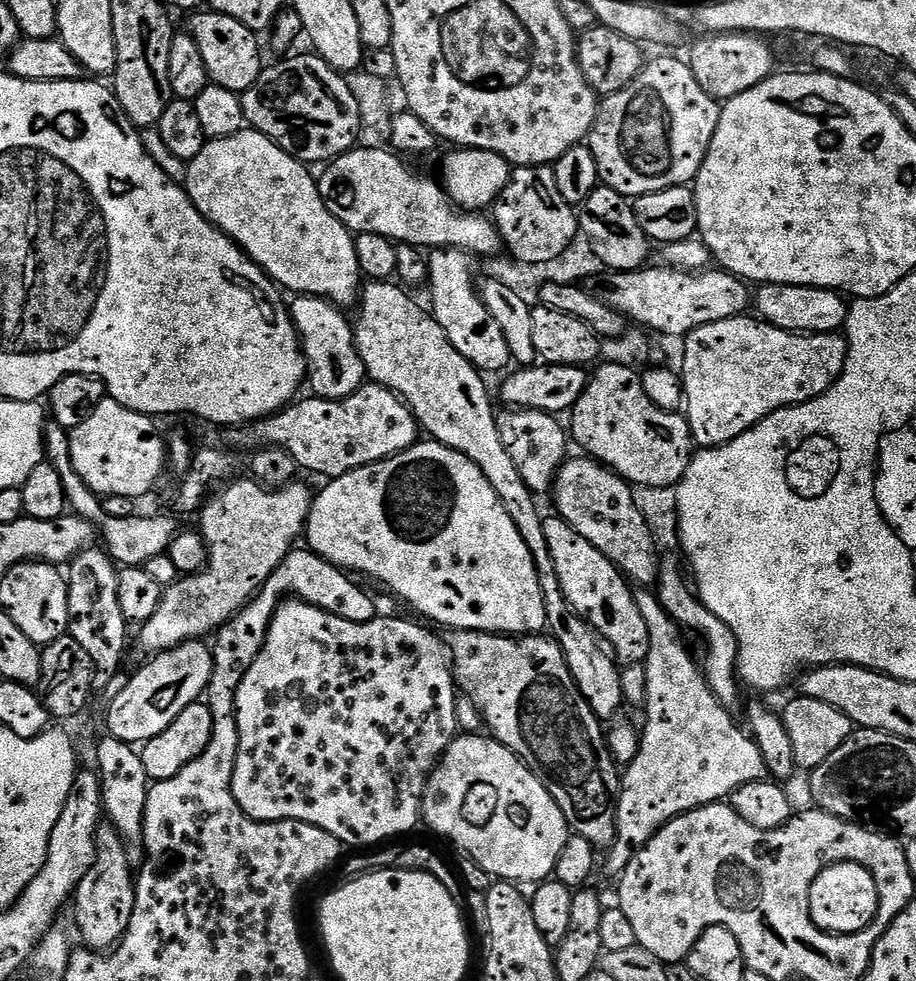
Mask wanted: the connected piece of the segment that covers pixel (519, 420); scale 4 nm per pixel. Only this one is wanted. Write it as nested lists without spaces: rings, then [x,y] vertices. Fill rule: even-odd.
[[[517,408],[515,410],[504,410],[496,417],[498,434],[502,438],[502,446],[506,446],[506,454],[518,466],[518,474],[530,486],[530,490],[537,494],[543,492],[551,493],[554,488],[554,481],[569,455],[570,436],[559,424],[557,417],[550,412],[539,412],[529,408]]]

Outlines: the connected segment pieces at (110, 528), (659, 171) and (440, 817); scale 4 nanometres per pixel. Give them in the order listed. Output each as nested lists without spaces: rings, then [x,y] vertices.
[[[48,422],[44,425],[44,455],[46,457],[47,463],[52,464],[54,466],[54,470],[58,470],[59,477],[62,478],[62,486],[66,490],[66,498],[68,499],[68,508],[71,509],[73,513],[77,516],[81,516],[88,524],[92,525],[93,529],[98,533],[99,539],[100,536],[104,539],[104,543],[102,543],[102,548],[108,555],[111,557],[112,563],[120,568],[139,568],[144,565],[146,562],[150,562],[150,558],[158,558],[159,556],[165,555],[167,553],[168,548],[172,545],[172,539],[175,538],[176,533],[178,531],[178,525],[175,524],[174,521],[171,520],[168,516],[143,516],[143,514],[137,514],[131,516],[130,519],[126,518],[110,518],[110,514],[106,514],[106,510],[104,509],[101,497],[97,496],[94,490],[90,490],[90,486],[86,486],[86,482],[82,482],[82,478],[80,475],[74,471],[74,462],[70,458],[70,432],[64,429],[62,426],[56,424],[55,422]]]
[[[676,56],[649,59],[638,78],[630,82],[630,86],[599,101],[586,146],[594,154],[600,184],[629,198],[654,194],[658,190],[670,190],[670,186],[691,185],[706,158],[706,150],[710,150],[714,130],[718,130],[720,110],[721,105],[717,100],[706,94],[702,86],[698,86],[698,78],[694,78],[687,59],[679,60]]]
[[[484,734],[457,735],[444,751],[424,791],[422,820],[438,835],[457,844],[464,851],[463,855],[486,870],[488,876],[520,886],[535,886],[555,873],[558,854],[562,854],[562,846],[566,846],[570,835],[562,810],[536,773],[529,770],[510,749]]]

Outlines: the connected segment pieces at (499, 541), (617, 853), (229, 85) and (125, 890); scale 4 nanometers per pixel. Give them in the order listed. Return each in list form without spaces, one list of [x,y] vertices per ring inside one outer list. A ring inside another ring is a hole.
[[[431,438],[417,442],[405,452],[379,460],[373,464],[362,466],[358,470],[350,470],[346,474],[329,479],[328,484],[321,492],[315,493],[312,509],[308,515],[306,525],[307,547],[316,552],[323,560],[329,560],[336,567],[347,570],[349,573],[361,572],[372,580],[377,580],[388,592],[393,592],[404,604],[409,604],[417,617],[425,621],[433,620],[436,624],[445,624],[448,630],[470,630],[471,632],[490,632],[498,636],[535,636],[543,633],[548,628],[546,602],[543,600],[542,589],[538,582],[538,570],[534,570],[534,558],[530,550],[526,550],[526,542],[522,542],[522,534],[510,522],[510,514],[506,514],[506,506],[494,494],[494,486],[486,482],[486,474],[466,454]]]
[[[640,586],[633,591],[632,597],[634,598],[634,606],[638,606],[638,610],[642,614],[642,619],[646,622],[646,630],[650,634],[650,650],[648,651],[647,660],[643,663],[644,669],[646,670],[646,698],[642,705],[642,711],[644,711],[648,717],[644,720],[644,728],[642,724],[638,754],[632,759],[632,763],[623,769],[620,778],[620,795],[617,796],[615,802],[616,843],[607,849],[606,852],[606,856],[608,856],[608,872],[612,875],[612,878],[619,877],[620,873],[626,870],[626,866],[630,866],[634,854],[638,854],[638,850],[642,850],[642,846],[646,846],[646,842],[650,842],[650,838],[654,838],[654,834],[658,834],[658,830],[662,830],[666,827],[675,816],[681,816],[683,812],[693,812],[696,808],[701,808],[707,804],[727,801],[732,793],[736,792],[742,786],[757,784],[759,780],[763,780],[769,775],[766,762],[763,761],[762,754],[759,752],[759,747],[743,727],[740,729],[739,726],[736,725],[735,720],[732,718],[733,713],[718,702],[718,698],[712,693],[710,686],[706,682],[697,657],[696,660],[692,657],[692,652],[688,649],[687,642],[684,641],[684,639],[686,639],[685,633],[682,631],[680,625],[670,618],[670,614],[666,614],[666,610],[661,606],[660,599],[656,596],[655,591]]]
[[[200,10],[193,16],[196,17],[192,20],[190,31],[194,42],[198,42],[198,50],[202,50],[202,62],[206,62],[209,81],[241,94],[254,86],[262,71],[257,33],[251,32],[246,26],[242,26],[242,22],[224,16],[221,12]]]
[[[101,823],[96,831],[96,857],[94,866],[86,870],[86,878],[76,887],[76,928],[85,945],[92,950],[112,950],[120,943],[130,926],[130,914],[134,914],[134,868],[128,862],[128,851],[122,838],[112,829],[111,824]]]

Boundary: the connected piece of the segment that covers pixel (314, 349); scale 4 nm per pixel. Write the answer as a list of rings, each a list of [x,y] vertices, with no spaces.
[[[297,295],[293,300],[296,301],[291,301],[290,311],[304,360],[308,364],[311,395],[321,400],[344,400],[353,396],[366,382],[364,363],[356,349],[353,321],[349,317],[347,320],[341,309],[321,296]]]

